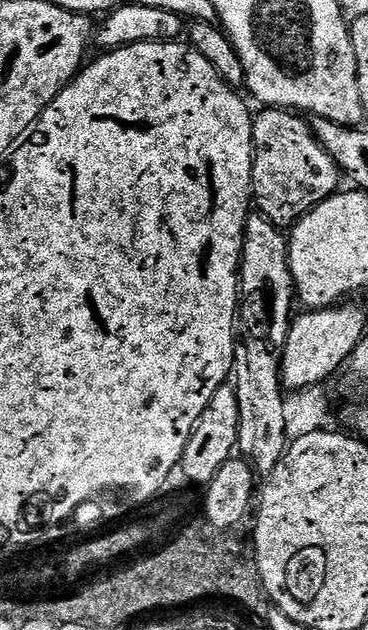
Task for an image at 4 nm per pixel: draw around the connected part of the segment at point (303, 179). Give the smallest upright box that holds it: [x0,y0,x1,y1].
[251,107,341,230]

